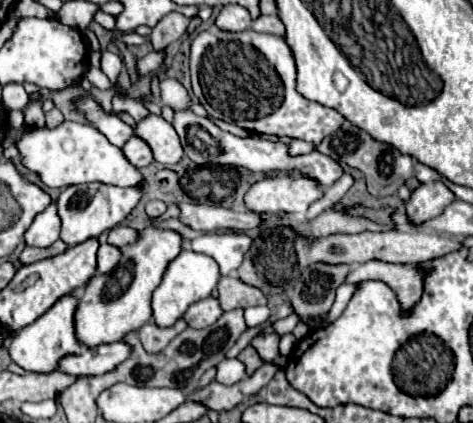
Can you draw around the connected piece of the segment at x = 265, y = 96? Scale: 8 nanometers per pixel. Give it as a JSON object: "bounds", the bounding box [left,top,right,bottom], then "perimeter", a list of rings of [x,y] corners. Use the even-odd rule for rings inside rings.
{"bounds":[191,27,345,145],"perimeter":[[[211,27],[201,31],[191,45],[191,81],[193,81],[193,93],[197,95],[199,103],[207,109],[211,117],[227,123],[235,123],[247,129],[249,133],[303,139],[313,145],[319,145],[323,137],[331,135],[345,121],[335,109],[309,101],[295,91],[295,61],[285,39],[275,35],[263,35],[253,29],[229,33]]]}

